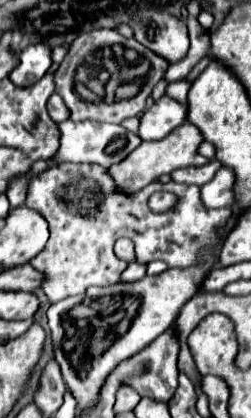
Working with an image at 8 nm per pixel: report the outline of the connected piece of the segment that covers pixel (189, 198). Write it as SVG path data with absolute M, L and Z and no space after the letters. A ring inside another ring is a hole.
M88 163L58 165L58 167L44 171L38 177L34 177L28 187L26 205L40 211L46 217L46 221L50 225L50 239L48 239L46 247L42 249L42 253L38 253L38 257L34 257L34 261L30 261L30 265L44 275L40 287L46 293L48 301L60 301L70 295L82 295L90 285L98 285L98 287L116 285L120 279L120 273L126 269L126 261L122 261L114 255L114 243L120 237L130 237L134 241L138 263L148 265L150 261L164 261L169 268L187 268L197 265L200 249L217 246L221 243L219 232L225 227L231 216L230 208L206 209L202 205L202 199L198 197L198 193L200 193L200 187L196 187L196 185L180 185L174 181L164 185L160 181L154 181L148 185L148 189L140 189L134 195L124 197L124 195L118 195L118 191L114 189L110 177L106 175L106 167L88 165ZM154 191L170 191L170 193L178 195L180 201L172 211L152 213L148 209L146 201ZM80 205L92 205L94 209L82 211Z

